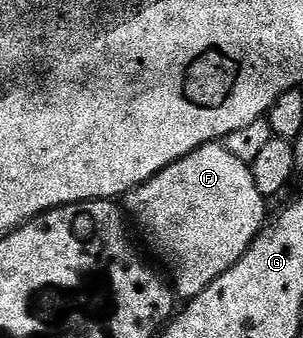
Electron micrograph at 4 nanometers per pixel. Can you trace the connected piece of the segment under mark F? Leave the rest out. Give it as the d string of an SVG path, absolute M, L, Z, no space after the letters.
M222 143L202 145L178 161L173 161L171 165L164 167L154 177L134 189L128 200L135 219L146 228L147 235L154 240L155 251L166 260L167 267L174 272L172 288L182 299L200 295L200 291L204 291L208 283L231 269L250 250L254 238L262 232L268 221L268 201L260 195L260 191L256 191L256 179L249 164L236 159L236 155L232 155L232 151L228 151Z

